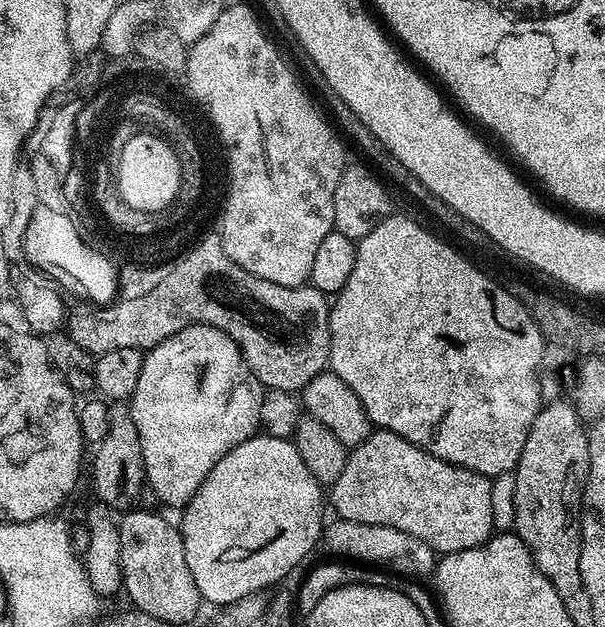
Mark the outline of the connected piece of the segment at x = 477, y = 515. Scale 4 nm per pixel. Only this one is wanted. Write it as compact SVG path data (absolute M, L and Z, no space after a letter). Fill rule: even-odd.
M387 430L373 431L371 436L367 436L363 442L356 445L348 453L348 461L342 470L342 474L336 480L336 483L330 488L330 504L336 507L335 515L345 520L357 520L367 524L381 524L382 526L394 526L406 534L414 534L414 538L422 538L438 554L445 552L457 552L458 550L470 550L479 544L485 544L489 536L493 535L492 515L490 514L490 490L492 489L491 479L487 476L481 476L479 472L472 472L469 468L459 468L457 464L446 462L437 456L431 456L417 444L412 444L406 438L402 438L396 432Z

